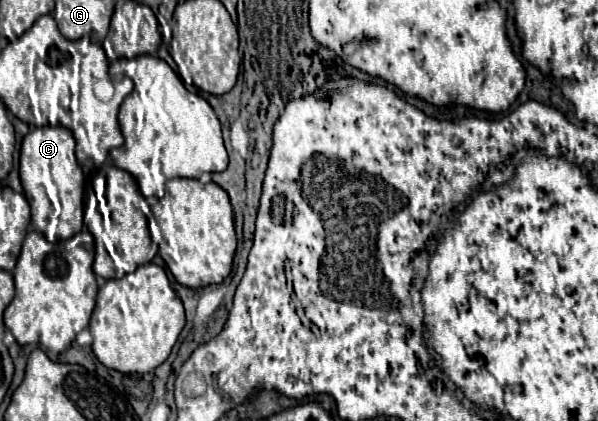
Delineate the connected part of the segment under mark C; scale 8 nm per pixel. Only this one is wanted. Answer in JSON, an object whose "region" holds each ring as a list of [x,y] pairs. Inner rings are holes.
{"region":[[[36,127],[22,139],[19,174],[30,205],[31,225],[51,243],[76,235],[84,225],[84,171],[76,161],[74,145],[72,131],[66,127]]]}

